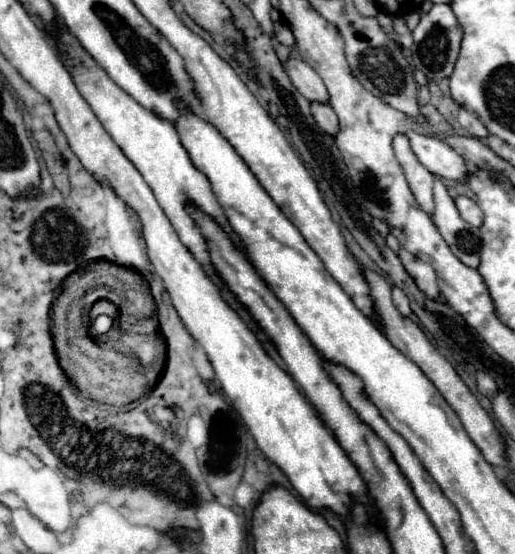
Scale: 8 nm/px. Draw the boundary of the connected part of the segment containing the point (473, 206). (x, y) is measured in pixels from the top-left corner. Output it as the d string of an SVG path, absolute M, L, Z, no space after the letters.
M457 197L457 199L455 199L455 205L457 205L457 209L459 209L459 215L461 215L469 225L481 227L481 223L483 223L483 213L481 213L479 205L477 205L473 199L469 199L469 197Z

